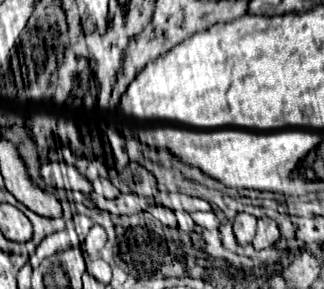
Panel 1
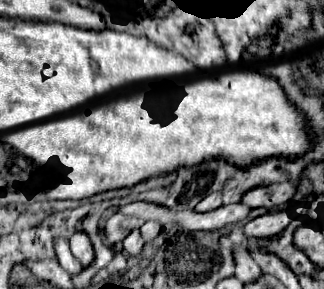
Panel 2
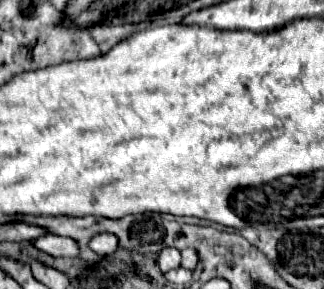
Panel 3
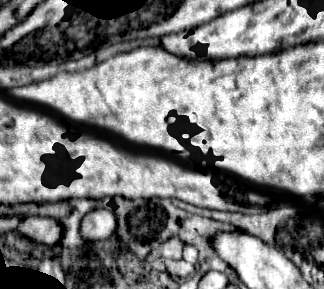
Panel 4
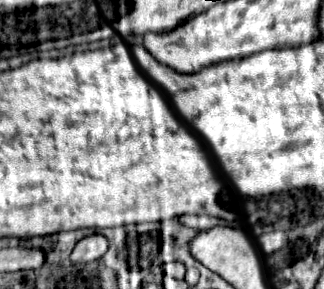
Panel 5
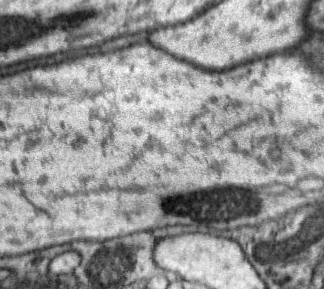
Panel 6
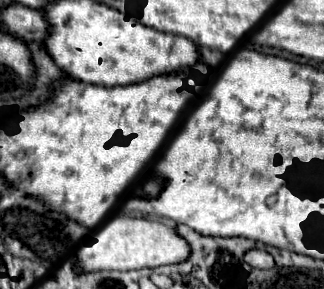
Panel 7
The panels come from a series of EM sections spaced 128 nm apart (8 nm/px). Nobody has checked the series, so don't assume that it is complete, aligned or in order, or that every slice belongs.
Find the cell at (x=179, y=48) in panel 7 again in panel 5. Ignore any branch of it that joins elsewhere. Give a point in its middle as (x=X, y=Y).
(x=283, y=15)

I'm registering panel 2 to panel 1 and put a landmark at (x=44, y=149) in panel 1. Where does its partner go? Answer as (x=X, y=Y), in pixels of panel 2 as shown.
(x=277, y=159)

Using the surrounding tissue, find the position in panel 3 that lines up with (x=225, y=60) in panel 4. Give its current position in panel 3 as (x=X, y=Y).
(x=231, y=44)

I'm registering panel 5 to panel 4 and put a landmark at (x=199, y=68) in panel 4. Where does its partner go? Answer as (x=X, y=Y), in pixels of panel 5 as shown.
(x=185, y=63)

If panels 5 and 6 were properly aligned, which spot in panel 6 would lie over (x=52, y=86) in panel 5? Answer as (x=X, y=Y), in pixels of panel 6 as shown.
(x=43, y=91)

